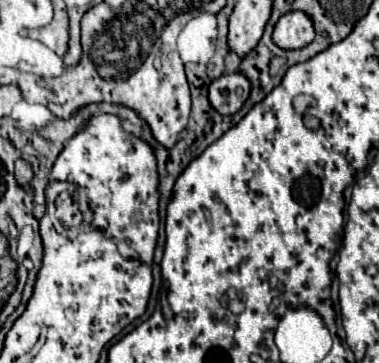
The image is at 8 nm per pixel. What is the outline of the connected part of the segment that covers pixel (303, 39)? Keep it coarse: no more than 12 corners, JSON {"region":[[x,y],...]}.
{"region":[[286,12],[276,22],[272,38],[286,50],[314,40],[310,16]]}

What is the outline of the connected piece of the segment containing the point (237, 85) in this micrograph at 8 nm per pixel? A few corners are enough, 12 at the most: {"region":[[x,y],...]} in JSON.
{"region":[[222,74],[210,84],[210,102],[234,114],[250,96],[244,74]]}

